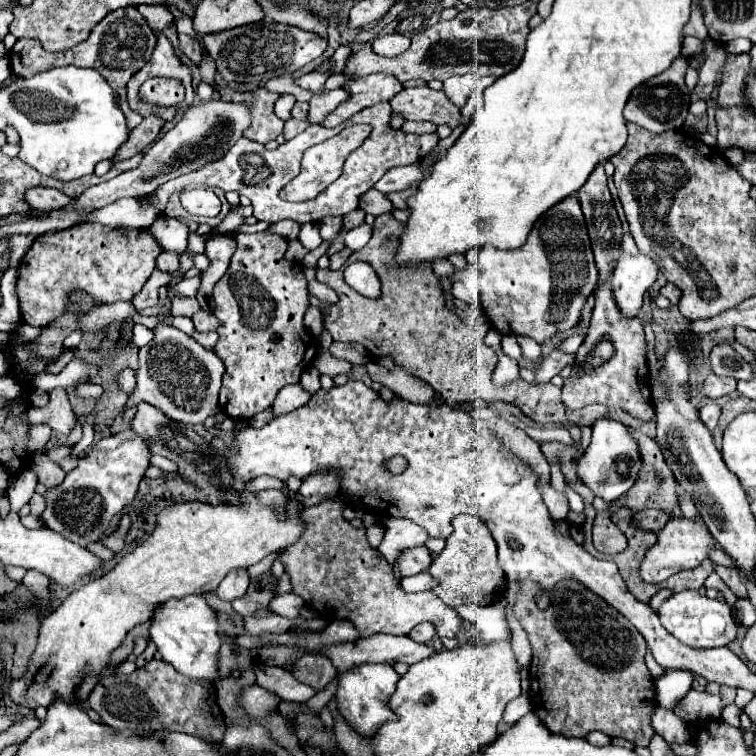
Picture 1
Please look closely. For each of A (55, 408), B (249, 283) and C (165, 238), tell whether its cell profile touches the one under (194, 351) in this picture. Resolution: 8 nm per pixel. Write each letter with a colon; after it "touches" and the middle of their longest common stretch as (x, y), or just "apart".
A: apart
B: touches (221, 378)
C: apart

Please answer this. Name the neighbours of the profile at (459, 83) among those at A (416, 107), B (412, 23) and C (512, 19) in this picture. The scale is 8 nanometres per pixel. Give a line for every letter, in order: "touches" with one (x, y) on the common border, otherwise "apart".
A: touches (450, 99)
B: apart
C: touches (453, 76)

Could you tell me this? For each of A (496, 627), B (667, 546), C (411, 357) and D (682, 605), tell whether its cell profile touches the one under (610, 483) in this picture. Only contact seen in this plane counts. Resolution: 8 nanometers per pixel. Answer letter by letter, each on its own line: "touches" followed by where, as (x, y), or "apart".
A: apart
B: apart
C: touches (600, 419)
D: apart

